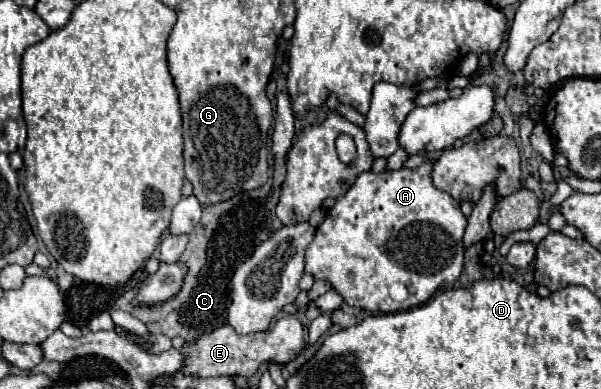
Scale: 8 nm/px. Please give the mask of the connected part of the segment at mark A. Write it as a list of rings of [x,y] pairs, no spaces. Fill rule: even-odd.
[[[425,160],[415,170],[399,168],[383,170],[379,174],[369,170],[357,176],[355,184],[335,202],[323,224],[317,228],[317,234],[305,252],[305,272],[313,274],[317,280],[329,280],[349,306],[381,314],[425,304],[439,288],[451,286],[463,270],[463,232],[467,218],[455,198],[435,188],[431,170],[433,162]],[[395,282],[405,284],[409,290],[409,296],[403,302],[393,302],[389,296],[389,286]]]

